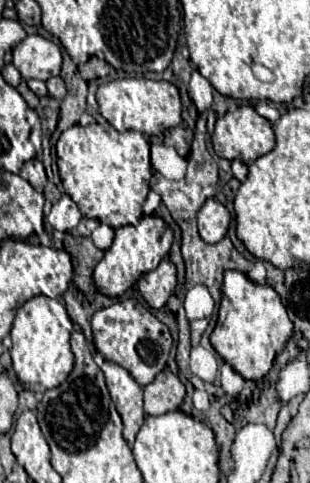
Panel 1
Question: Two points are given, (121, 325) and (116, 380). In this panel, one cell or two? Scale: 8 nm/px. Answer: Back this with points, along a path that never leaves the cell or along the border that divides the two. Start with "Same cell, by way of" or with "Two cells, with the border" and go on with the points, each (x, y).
Two cells, with the border (103, 360), (113, 361), (113, 363), (121, 365), (123, 369), (127, 369), (131, 373), (133, 379), (139, 385), (144, 387)

